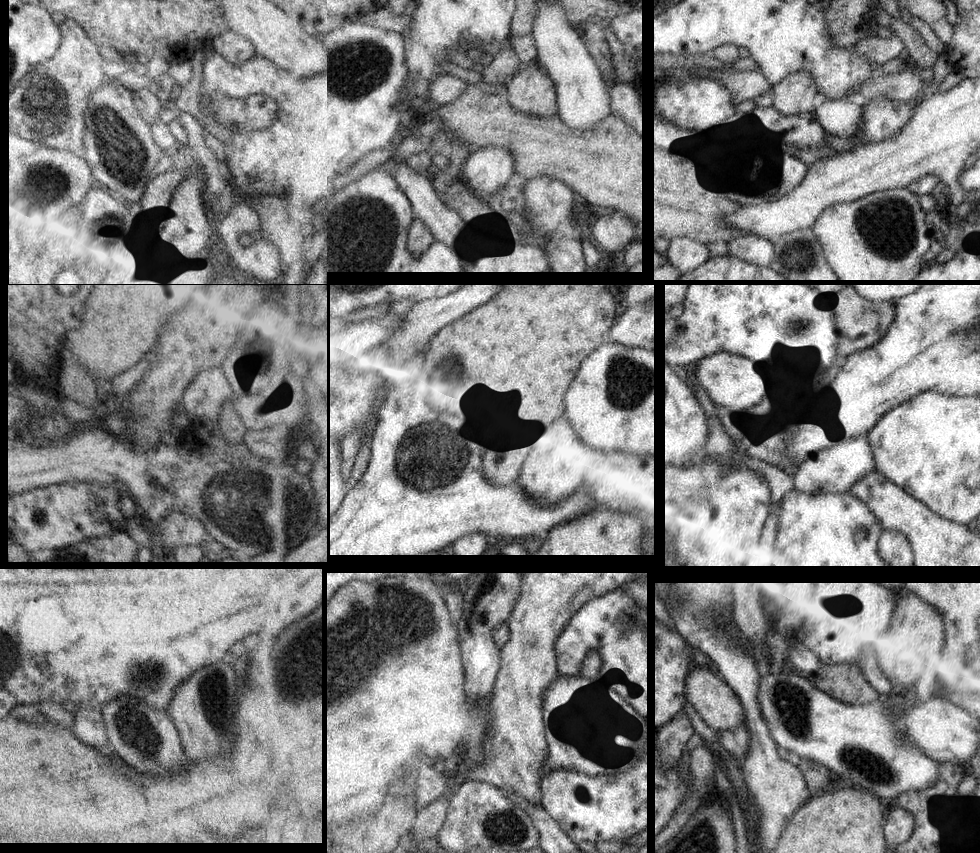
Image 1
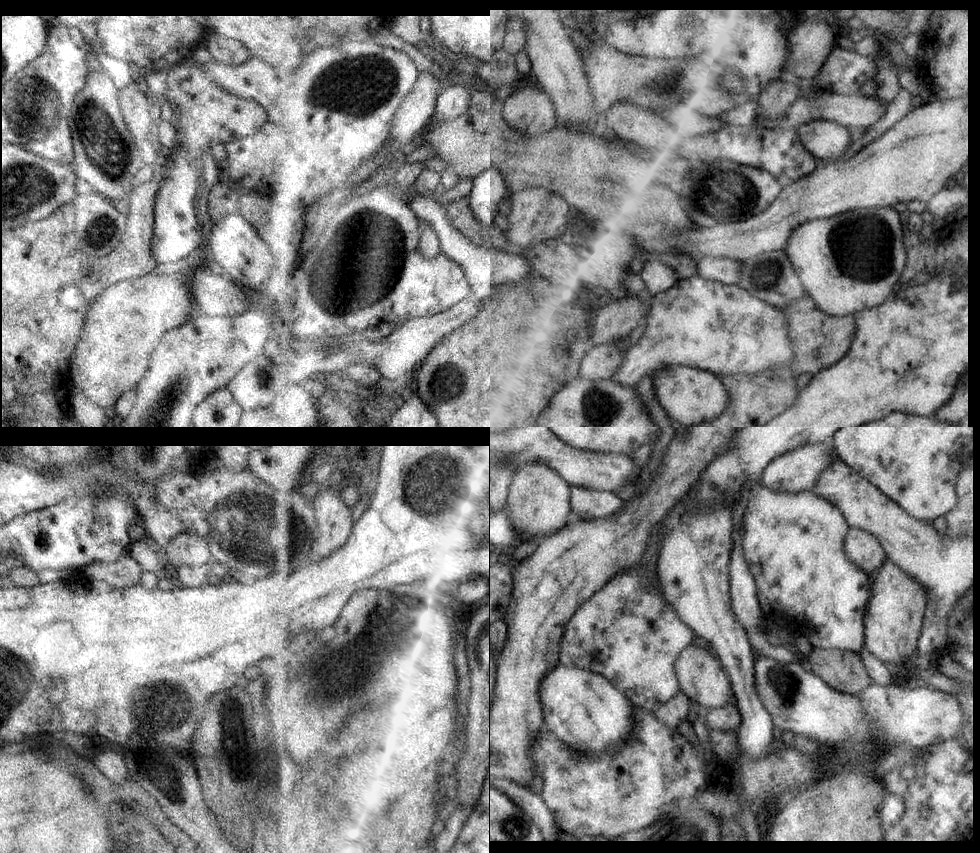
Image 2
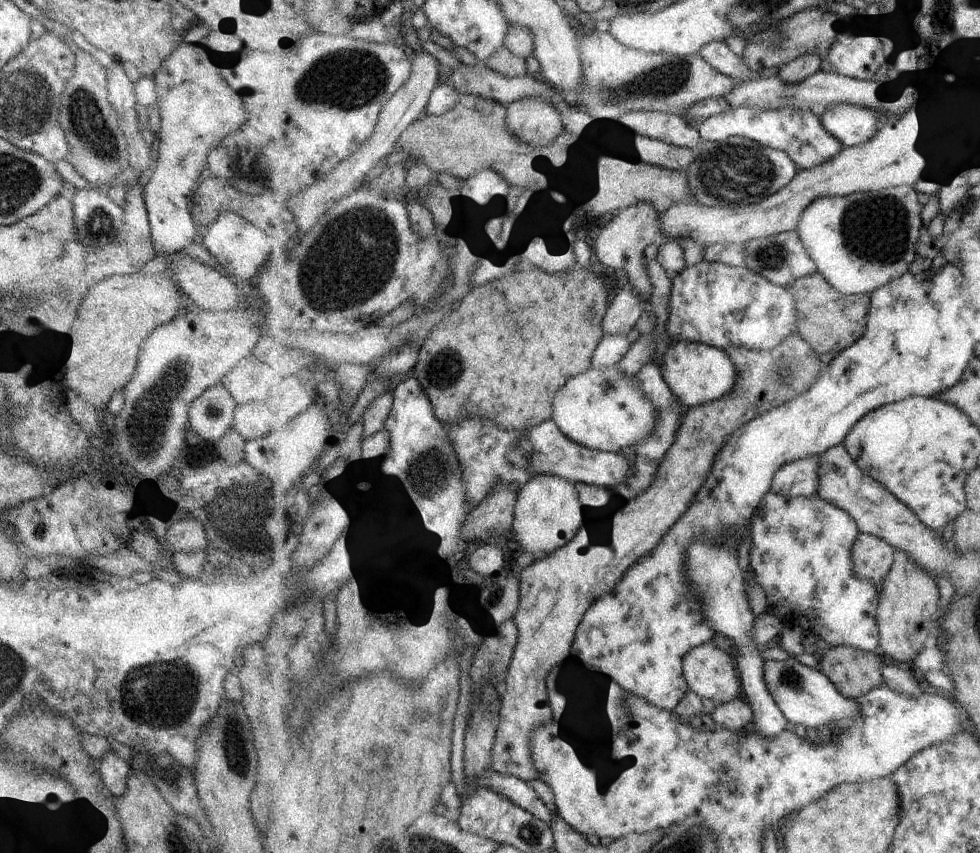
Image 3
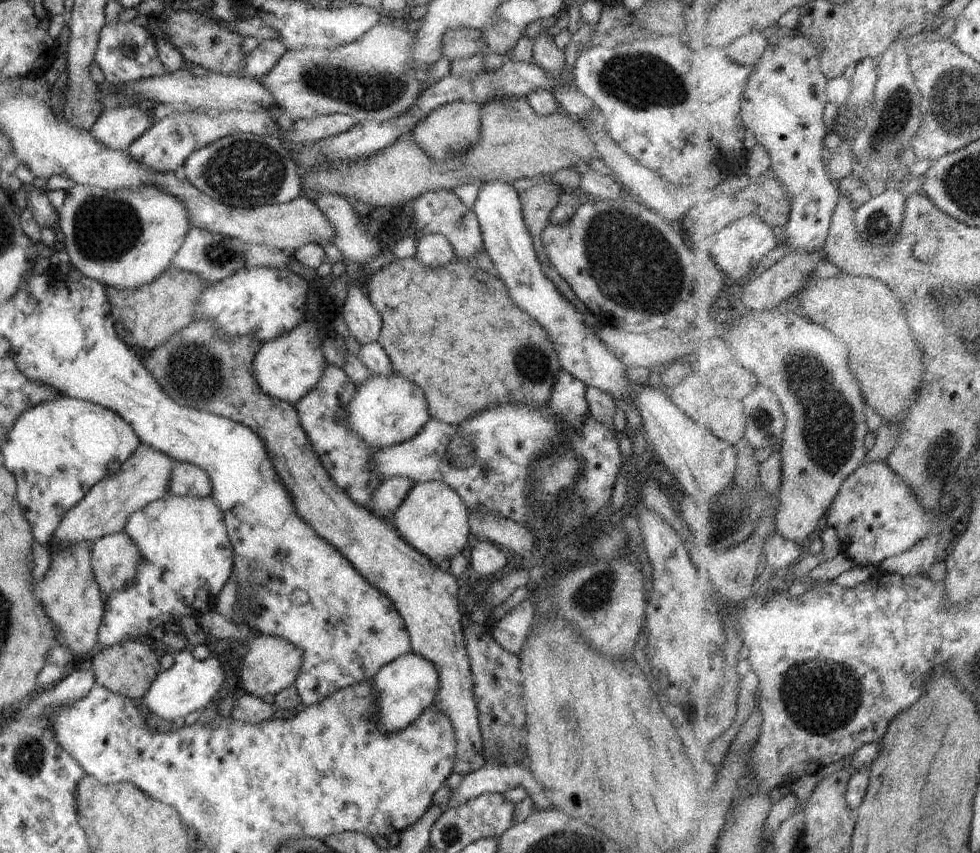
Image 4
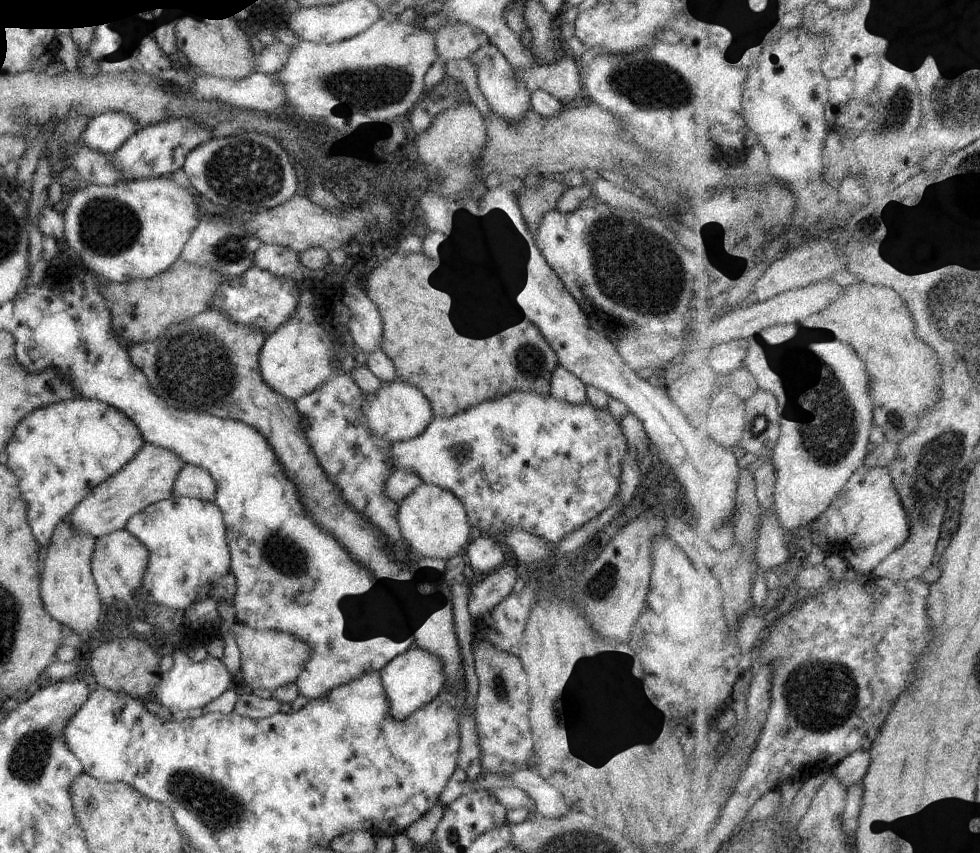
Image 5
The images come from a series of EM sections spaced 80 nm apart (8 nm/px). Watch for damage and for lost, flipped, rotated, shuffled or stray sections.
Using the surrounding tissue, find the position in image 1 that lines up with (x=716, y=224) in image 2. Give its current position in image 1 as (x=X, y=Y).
(x=739, y=203)

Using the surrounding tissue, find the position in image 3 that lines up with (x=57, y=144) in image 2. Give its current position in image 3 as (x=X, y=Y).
(x=51, y=138)

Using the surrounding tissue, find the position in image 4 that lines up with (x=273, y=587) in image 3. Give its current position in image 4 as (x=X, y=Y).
(x=706, y=587)

